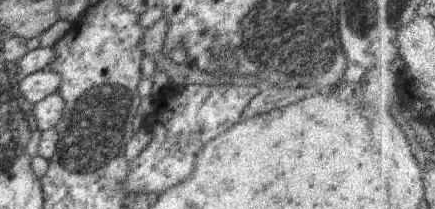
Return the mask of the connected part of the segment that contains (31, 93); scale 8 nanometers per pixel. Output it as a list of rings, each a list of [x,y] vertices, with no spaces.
[[[47,68],[21,78],[16,88],[16,95],[23,96],[29,102],[37,104],[50,94],[57,93],[60,82],[61,77]]]

